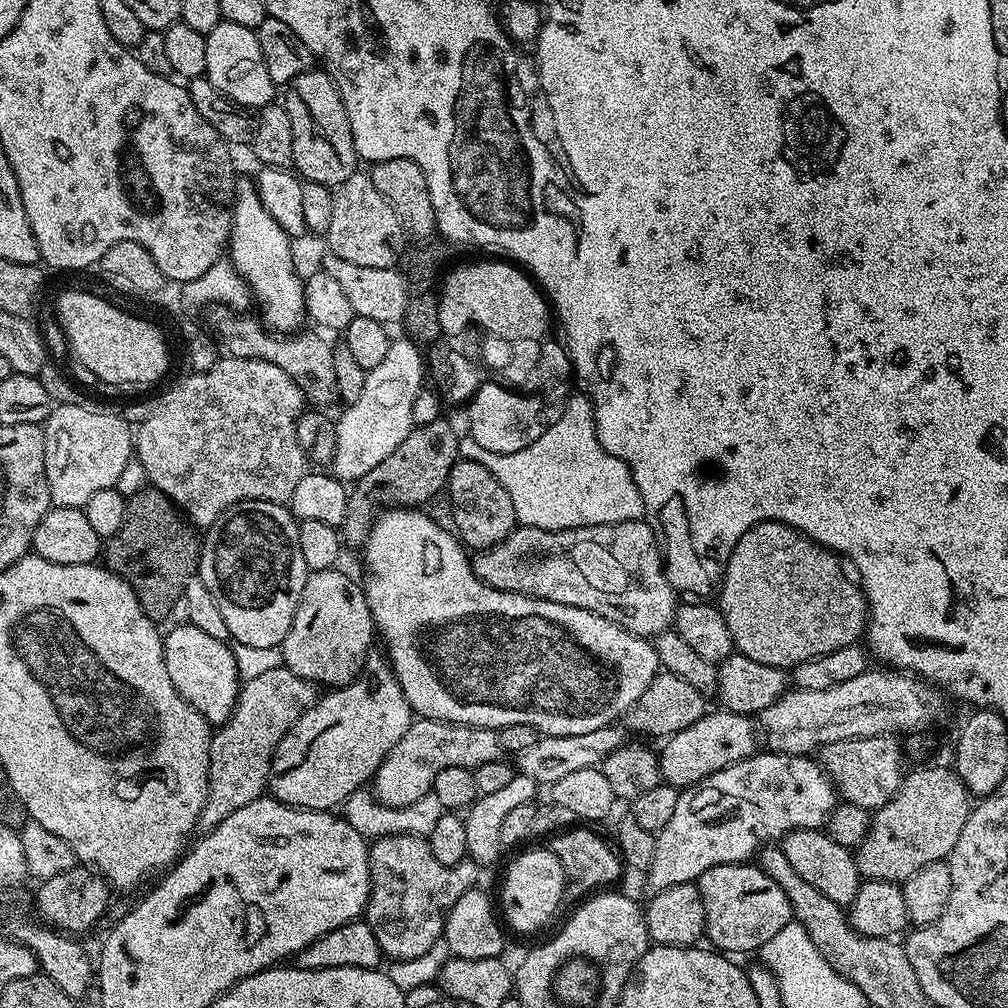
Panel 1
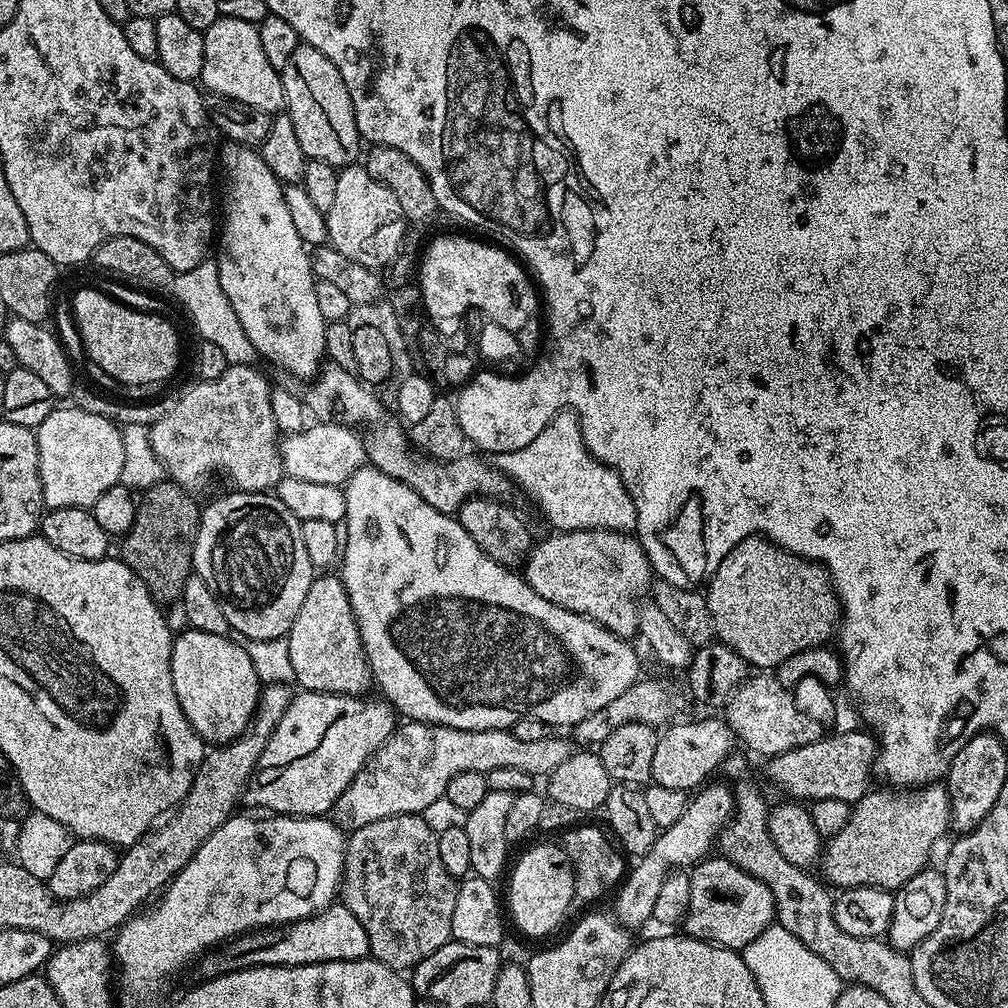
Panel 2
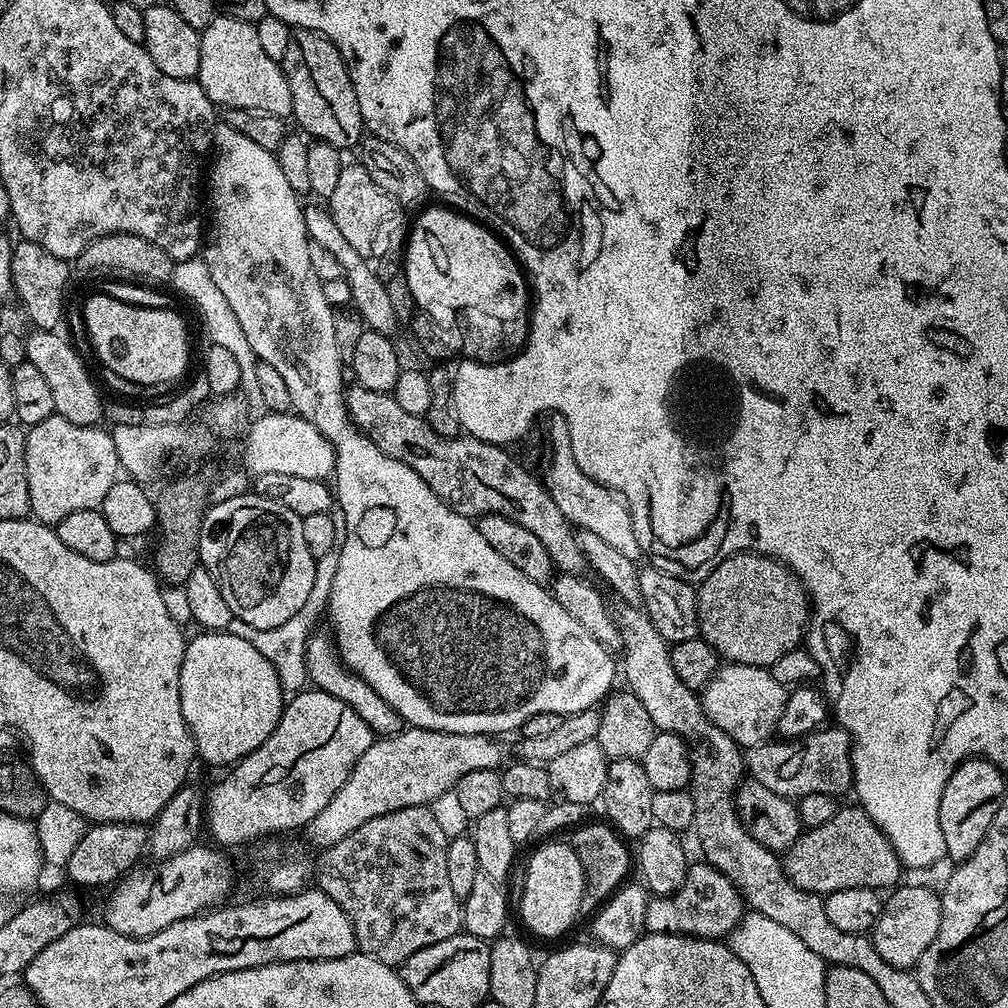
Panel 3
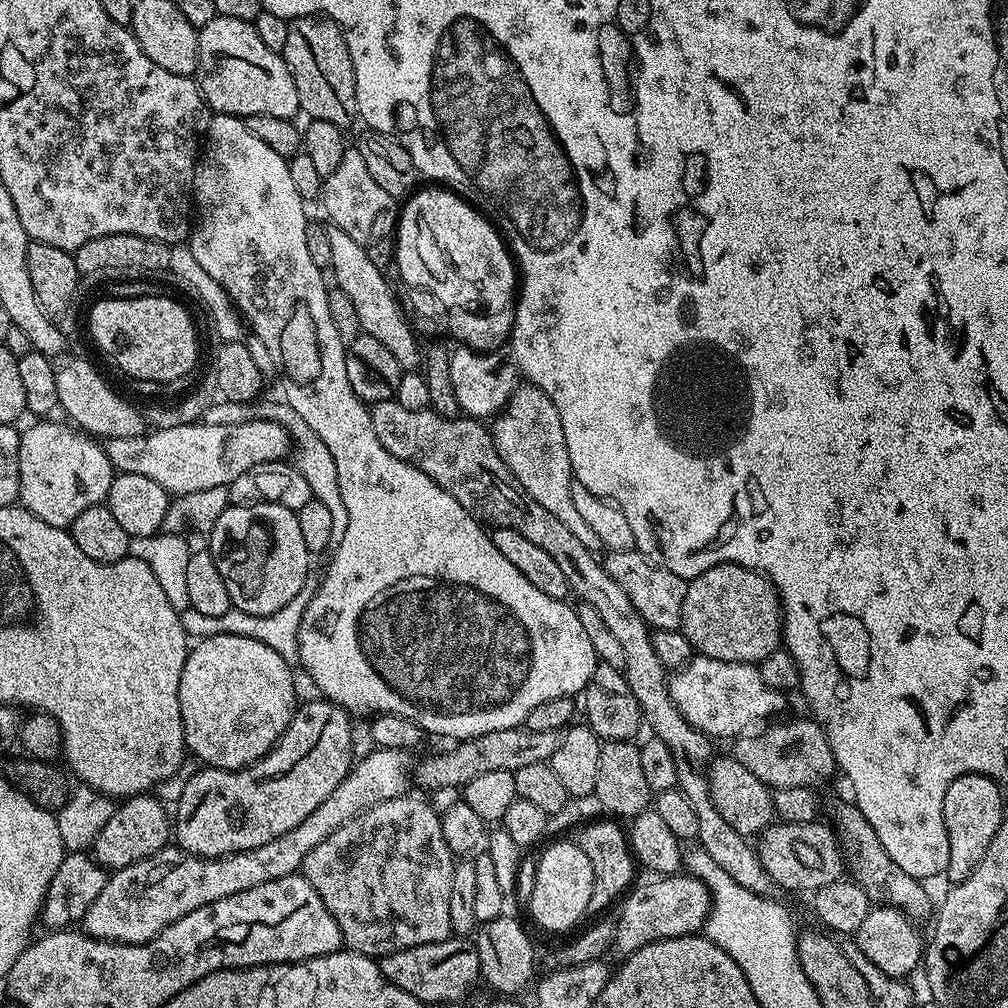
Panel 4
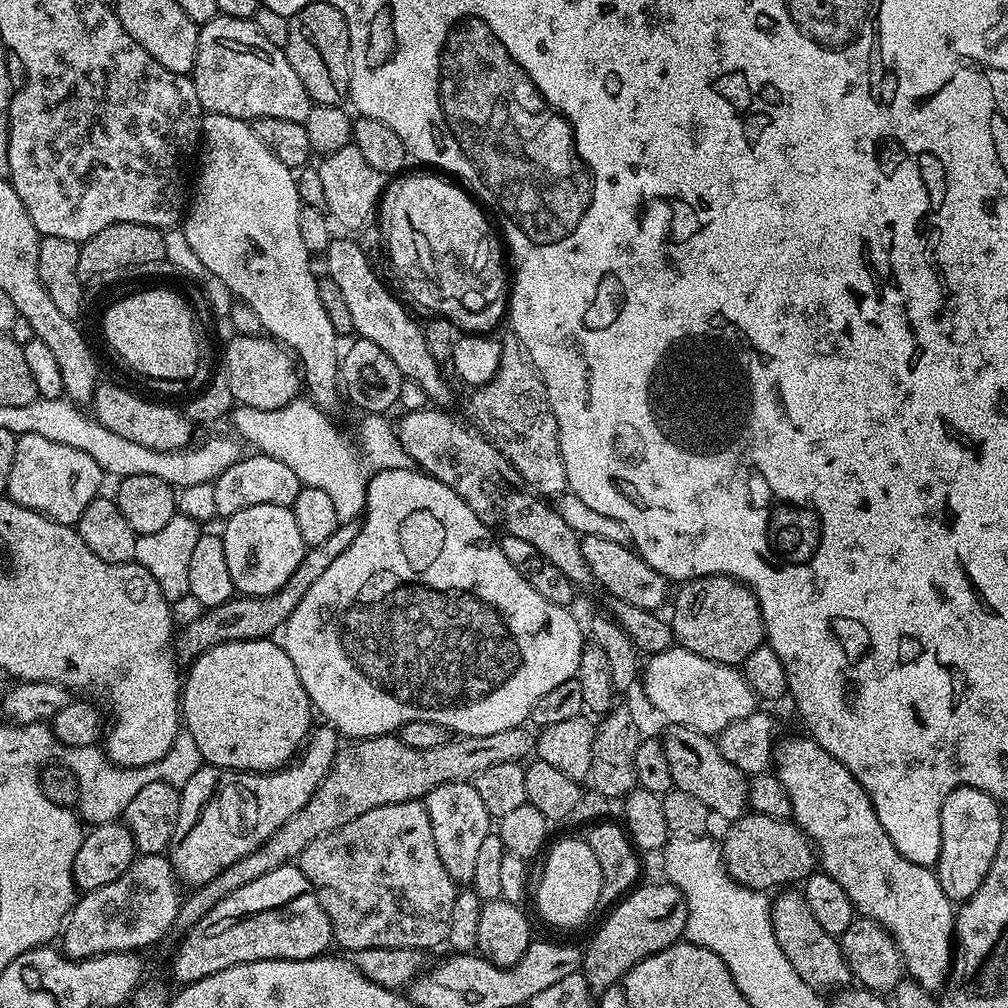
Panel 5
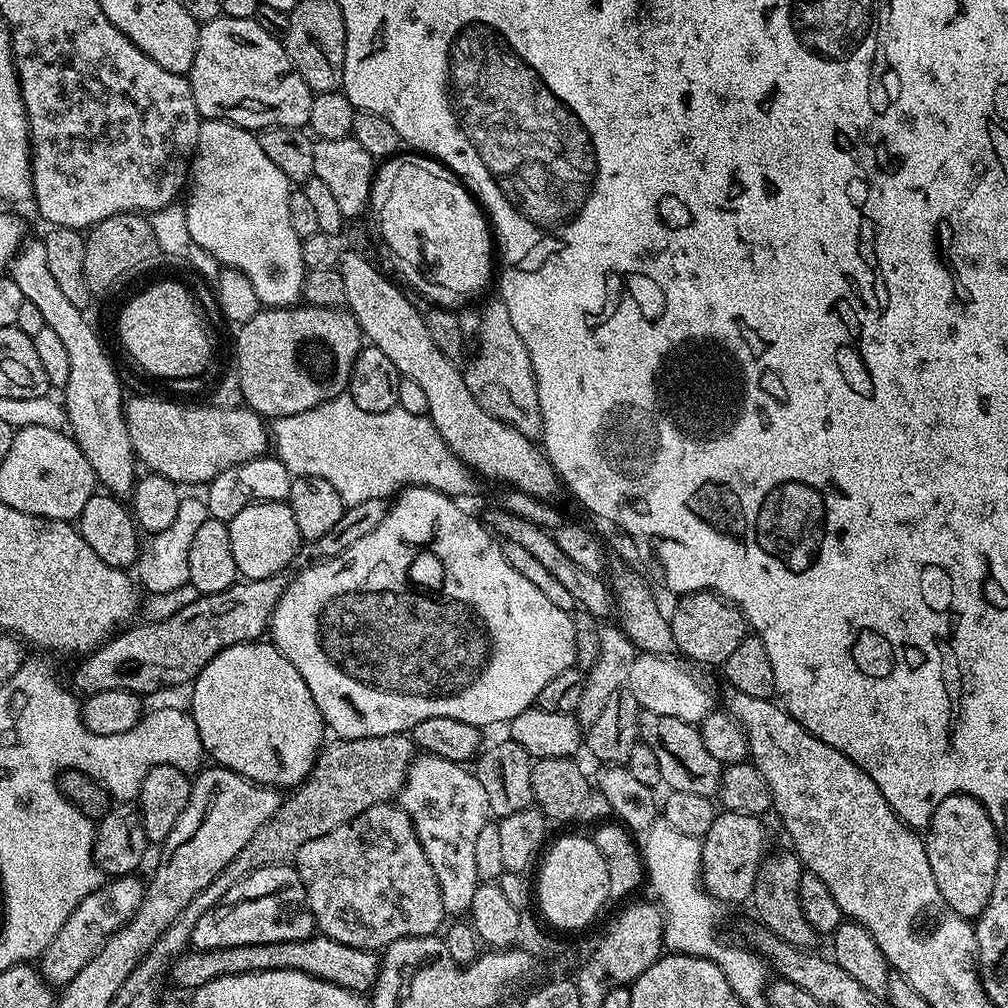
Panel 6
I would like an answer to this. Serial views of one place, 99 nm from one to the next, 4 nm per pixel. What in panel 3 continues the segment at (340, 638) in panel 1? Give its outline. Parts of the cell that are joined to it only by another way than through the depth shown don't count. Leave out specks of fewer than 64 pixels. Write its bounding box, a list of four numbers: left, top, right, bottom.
[305,634,406,737]

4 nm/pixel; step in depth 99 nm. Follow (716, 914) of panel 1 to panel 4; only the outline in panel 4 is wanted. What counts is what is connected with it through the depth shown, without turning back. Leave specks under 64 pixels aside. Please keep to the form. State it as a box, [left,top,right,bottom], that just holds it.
[612,874,712,958]

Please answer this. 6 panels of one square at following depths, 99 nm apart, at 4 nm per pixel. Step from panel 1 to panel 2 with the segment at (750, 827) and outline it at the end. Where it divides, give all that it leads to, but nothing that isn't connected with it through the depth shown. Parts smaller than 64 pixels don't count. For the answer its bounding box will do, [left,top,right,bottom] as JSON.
[615,783,734,930]

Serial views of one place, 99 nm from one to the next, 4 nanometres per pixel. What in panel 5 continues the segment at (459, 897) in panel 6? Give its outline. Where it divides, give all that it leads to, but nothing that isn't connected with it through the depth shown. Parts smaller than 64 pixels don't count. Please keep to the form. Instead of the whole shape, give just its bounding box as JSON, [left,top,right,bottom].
[423,782,490,885]

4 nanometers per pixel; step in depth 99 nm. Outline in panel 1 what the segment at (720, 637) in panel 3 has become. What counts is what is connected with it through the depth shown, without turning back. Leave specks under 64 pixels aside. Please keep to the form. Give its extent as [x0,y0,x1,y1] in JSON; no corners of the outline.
[718,520,868,670]

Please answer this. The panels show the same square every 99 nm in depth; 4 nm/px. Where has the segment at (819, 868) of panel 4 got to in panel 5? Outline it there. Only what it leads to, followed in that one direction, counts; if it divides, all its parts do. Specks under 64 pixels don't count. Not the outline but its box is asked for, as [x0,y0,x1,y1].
[722,812,817,890]

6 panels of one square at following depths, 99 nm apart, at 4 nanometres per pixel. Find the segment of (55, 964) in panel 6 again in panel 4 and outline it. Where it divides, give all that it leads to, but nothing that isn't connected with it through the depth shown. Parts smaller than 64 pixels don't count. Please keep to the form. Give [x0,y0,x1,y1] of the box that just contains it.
[82,748,414,944]

